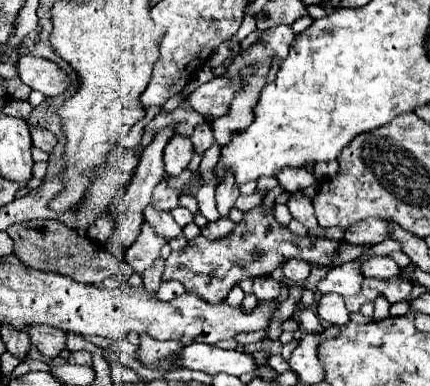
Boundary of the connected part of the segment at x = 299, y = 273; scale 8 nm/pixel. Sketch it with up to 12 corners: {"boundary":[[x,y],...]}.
{"boundary":[[288,259],[282,273],[288,281],[300,283],[310,275],[310,263]]}

